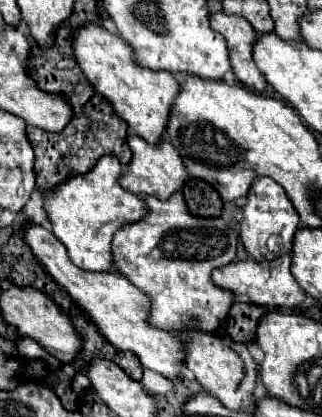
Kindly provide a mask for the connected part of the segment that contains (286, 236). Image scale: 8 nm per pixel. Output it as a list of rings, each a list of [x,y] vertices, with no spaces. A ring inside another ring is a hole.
[[[269,177],[257,179],[253,187],[247,193],[247,203],[243,205],[243,219],[241,219],[241,241],[247,249],[247,253],[255,261],[271,261],[279,255],[289,253],[293,245],[293,235],[299,227],[299,215],[293,207],[293,203],[287,199],[285,189],[277,185]]]

